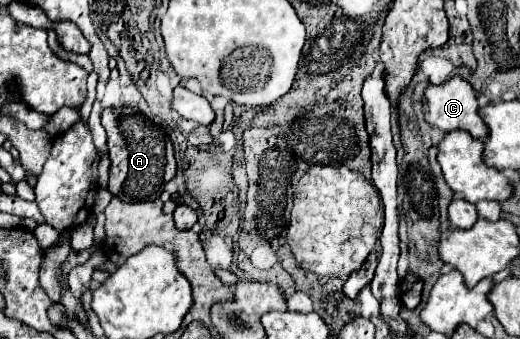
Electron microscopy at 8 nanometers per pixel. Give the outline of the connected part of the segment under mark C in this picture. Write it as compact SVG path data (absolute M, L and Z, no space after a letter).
M451 77L449 81L441 85L427 85L423 113L425 113L425 121L433 127L439 127L441 131L463 129L471 133L475 139L485 139L487 135L487 125L479 117L479 105L477 105L475 91L463 77Z

